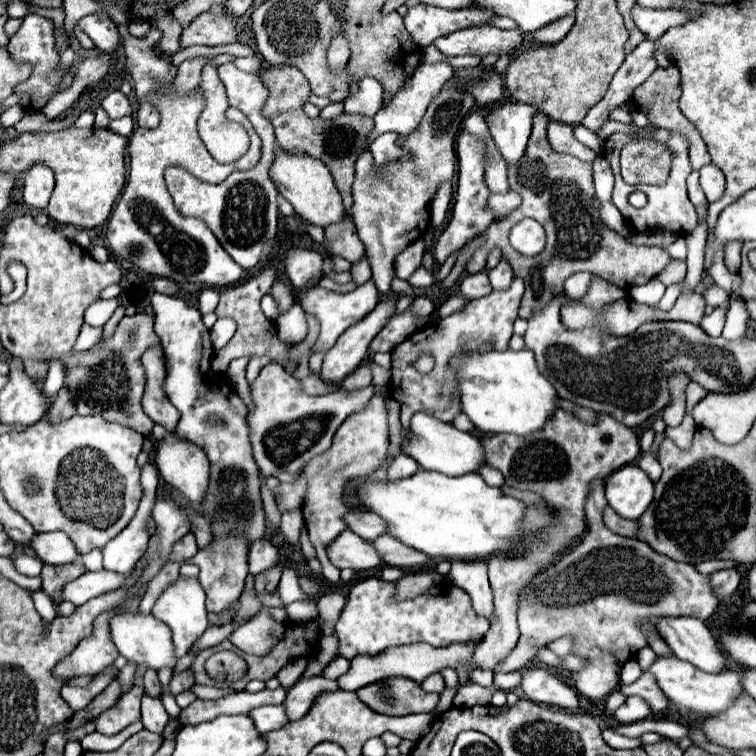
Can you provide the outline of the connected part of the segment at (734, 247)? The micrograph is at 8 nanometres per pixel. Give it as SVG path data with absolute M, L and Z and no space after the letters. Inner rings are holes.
M740 243L728 245L728 249L726 249L726 267L728 267L728 271L738 271L740 269L740 249L742 249Z

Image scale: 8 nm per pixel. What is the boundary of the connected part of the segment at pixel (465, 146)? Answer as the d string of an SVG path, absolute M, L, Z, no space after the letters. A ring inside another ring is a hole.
M466 129L460 131L458 139L456 139L456 155L458 155L458 189L456 189L456 203L452 209L452 219L446 225L446 229L442 231L442 235L438 237L436 245L434 245L434 257L438 263L444 263L446 257L452 251L462 249L472 237L476 237L478 233L482 233L494 219L492 219L492 211L486 205L486 199L490 195L486 183L484 183L484 161L486 161L486 147L484 141L476 139L472 133L468 133Z

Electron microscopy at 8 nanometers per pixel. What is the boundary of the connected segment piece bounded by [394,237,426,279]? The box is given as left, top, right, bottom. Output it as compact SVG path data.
M420 237L414 243L410 243L402 253L398 253L396 259L394 259L394 273L396 273L396 277L408 279L418 269L424 251L426 251L424 239Z

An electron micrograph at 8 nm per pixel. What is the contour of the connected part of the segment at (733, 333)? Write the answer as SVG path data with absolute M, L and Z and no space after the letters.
M732 299L732 301L730 301L728 319L726 319L724 333L722 333L726 339L740 339L740 337L746 337L748 311L746 311L746 309L738 309L738 303L744 303L744 301L740 301L740 299Z

